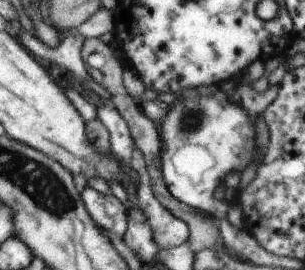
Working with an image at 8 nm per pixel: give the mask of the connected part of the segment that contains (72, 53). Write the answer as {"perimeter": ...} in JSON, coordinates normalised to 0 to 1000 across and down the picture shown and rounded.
{"perimeter":[[[75,100],[72,122],[59,122],[56,133],[66,137],[66,152],[79,152],[79,167],[105,196],[118,196],[118,211],[131,211],[151,237],[164,230],[203,241],[236,270],[249,300],[282,307],[289,285],[298,285],[266,211],[282,137],[256,122],[252,104],[207,130],[207,156],[187,178],[151,167],[128,137],[111,126],[98,130]]]}

